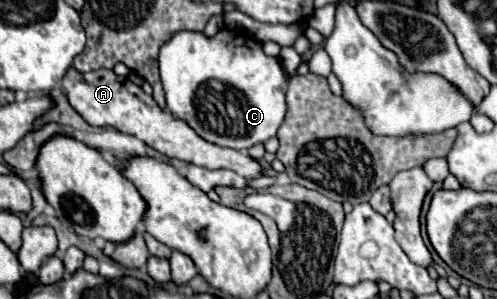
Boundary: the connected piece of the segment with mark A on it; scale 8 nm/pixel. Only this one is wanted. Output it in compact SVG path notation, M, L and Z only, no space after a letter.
M74 67L68 69L68 73L62 79L62 89L70 101L70 105L86 119L86 123L96 127L114 127L122 133L134 135L158 153L166 157L176 157L186 163L202 165L208 169L232 169L240 173L246 179L254 179L256 175L262 175L262 167L250 157L236 149L226 149L220 145L212 145L204 141L200 135L196 135L184 121L172 117L172 113L166 113L158 107L158 103L146 95L138 85L134 85L128 77L118 77L110 69L98 69L90 73L80 73Z

